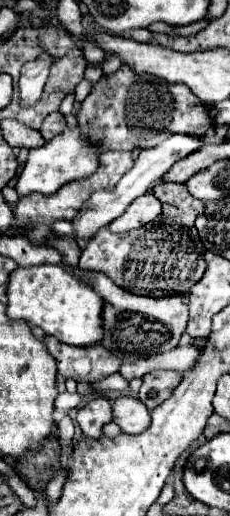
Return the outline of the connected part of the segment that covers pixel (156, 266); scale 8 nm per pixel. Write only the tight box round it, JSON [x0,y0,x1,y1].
[79,183,207,295]

